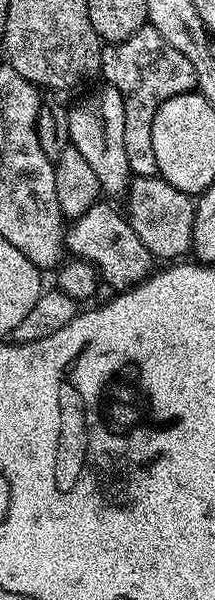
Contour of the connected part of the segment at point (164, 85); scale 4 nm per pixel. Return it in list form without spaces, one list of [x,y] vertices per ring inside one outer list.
[[[144,26],[137,34],[104,47],[101,76],[121,90],[125,102],[125,155],[132,177],[158,176],[157,154],[153,154],[153,118],[157,118],[157,110],[169,98],[196,91],[195,71],[189,58],[181,50],[173,50],[155,28]]]

